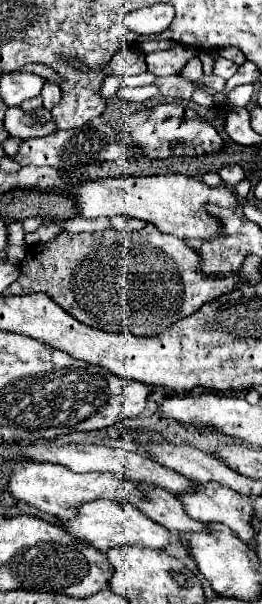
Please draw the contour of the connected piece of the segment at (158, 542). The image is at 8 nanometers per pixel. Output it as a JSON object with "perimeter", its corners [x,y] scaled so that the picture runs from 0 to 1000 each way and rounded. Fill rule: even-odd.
{"perimeter":[[[351,828],[344,834],[305,834],[290,841],[290,854],[275,861],[229,861],[229,871],[290,894],[351,901],[366,911],[397,914],[435,904],[550,904],[550,907],[634,907],[641,901],[687,897],[672,881],[641,881],[565,854],[550,854],[527,841],[458,834],[458,831],[420,831],[420,828]]]}

